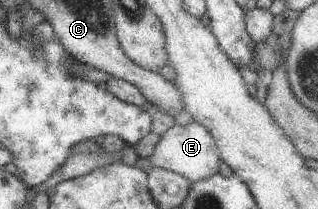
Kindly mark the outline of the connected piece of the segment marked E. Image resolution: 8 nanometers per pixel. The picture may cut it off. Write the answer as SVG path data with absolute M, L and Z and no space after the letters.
M193 121L187 125L174 124L159 138L150 155L136 159L135 163L137 167L141 167L143 170L147 170L151 165L196 182L219 173L221 161L218 147L209 130Z

